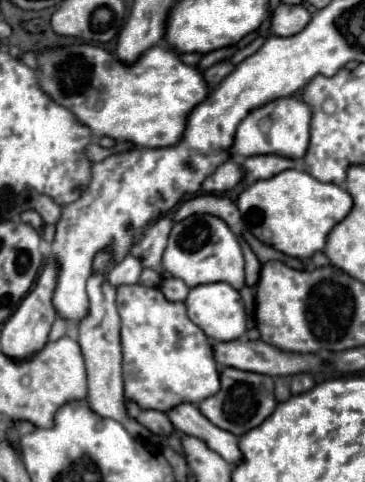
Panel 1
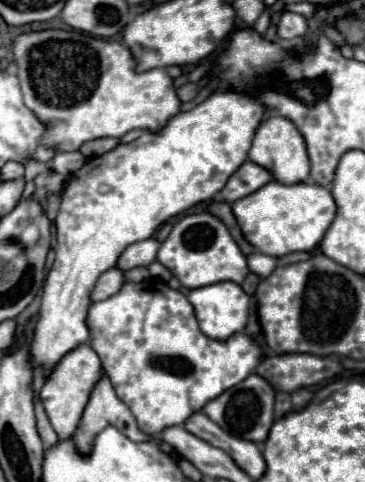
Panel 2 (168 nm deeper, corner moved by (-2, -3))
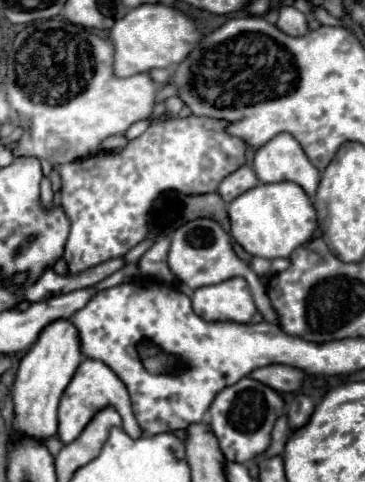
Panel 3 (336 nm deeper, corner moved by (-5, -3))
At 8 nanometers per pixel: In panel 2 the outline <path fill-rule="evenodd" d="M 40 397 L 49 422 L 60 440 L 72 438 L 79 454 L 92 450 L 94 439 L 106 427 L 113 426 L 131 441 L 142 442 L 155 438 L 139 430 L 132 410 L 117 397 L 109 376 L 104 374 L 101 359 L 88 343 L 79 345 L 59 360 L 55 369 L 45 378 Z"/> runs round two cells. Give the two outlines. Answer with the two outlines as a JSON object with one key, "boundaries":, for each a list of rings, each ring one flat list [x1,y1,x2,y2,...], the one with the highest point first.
{"boundaries":[[[85,343,65,354,63,359,59,360,59,364,56,364,51,375,45,378,40,397,49,422,60,440,72,438,73,434,75,434,83,410,85,410,89,402,90,394,103,375,104,367,101,364,100,357,95,354,95,351,88,343]],[[104,374,103,377,101,377,101,380,99,380,97,385,93,388,89,402,87,403,85,410,83,410,79,426,72,436,72,439,75,442,75,449,79,454,88,454,88,452,92,450,92,444,94,444,95,437,108,426,117,428,120,433,123,433,123,435,128,437,128,439,131,439,131,441,142,442,155,439,149,435,145,435,145,433,142,433,139,430,132,410,129,410,129,407,117,397,109,376]]]}

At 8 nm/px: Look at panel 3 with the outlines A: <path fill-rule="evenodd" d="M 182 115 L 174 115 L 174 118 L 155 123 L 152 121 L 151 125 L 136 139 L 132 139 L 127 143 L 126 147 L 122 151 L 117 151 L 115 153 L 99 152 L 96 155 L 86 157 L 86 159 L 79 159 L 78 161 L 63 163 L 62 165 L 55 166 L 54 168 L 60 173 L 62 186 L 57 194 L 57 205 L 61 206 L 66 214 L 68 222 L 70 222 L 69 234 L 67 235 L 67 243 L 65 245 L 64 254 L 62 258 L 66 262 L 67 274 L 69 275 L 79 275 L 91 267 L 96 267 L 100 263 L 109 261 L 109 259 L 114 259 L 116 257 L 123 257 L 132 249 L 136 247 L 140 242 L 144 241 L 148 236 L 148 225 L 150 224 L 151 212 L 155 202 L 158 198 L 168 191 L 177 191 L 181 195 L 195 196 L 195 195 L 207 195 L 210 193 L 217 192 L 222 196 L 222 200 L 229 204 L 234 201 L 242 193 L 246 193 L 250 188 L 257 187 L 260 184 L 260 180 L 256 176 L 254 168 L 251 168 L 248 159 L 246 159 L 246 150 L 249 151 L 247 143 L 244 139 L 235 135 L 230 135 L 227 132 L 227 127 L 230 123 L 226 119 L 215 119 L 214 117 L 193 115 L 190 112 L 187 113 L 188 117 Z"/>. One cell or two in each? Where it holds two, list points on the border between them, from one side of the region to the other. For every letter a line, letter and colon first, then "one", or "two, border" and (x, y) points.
A: two, border (248, 163), (244, 163), (233, 170), (219, 184), (217, 191)

